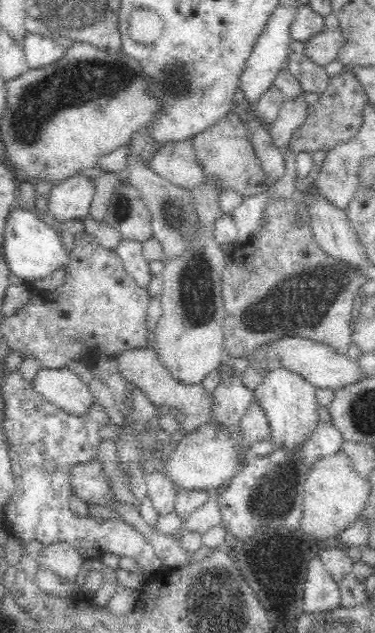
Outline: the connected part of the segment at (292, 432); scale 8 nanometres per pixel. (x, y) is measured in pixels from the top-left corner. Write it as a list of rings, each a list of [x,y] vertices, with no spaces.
[[[276,364],[264,373],[264,379],[255,389],[255,401],[267,415],[271,427],[270,441],[276,445],[283,445],[294,449],[298,447],[304,437],[310,433],[317,414],[317,388],[305,378],[301,372],[286,367],[285,364]]]

